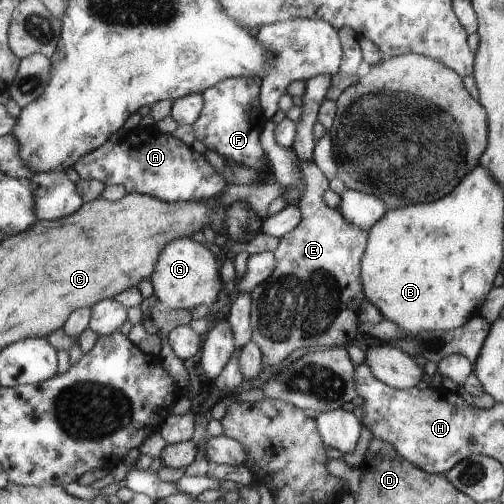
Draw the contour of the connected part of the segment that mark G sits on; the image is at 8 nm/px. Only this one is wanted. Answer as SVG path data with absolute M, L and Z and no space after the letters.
M176 238L164 246L160 258L156 260L155 274L150 276L154 295L170 309L184 309L193 312L198 306L210 306L216 300L222 284L218 276L218 266L214 254L206 245L190 238Z

